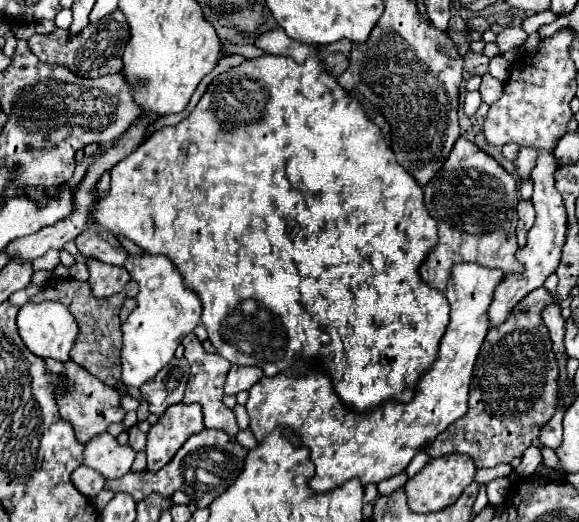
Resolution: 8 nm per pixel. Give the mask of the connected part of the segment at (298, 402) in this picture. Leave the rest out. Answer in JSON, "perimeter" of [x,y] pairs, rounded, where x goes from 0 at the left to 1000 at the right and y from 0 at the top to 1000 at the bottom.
{"perimeter":[[[794,504],[781,511],[770,554],[777,623],[760,653],[756,688],[750,692],[746,711],[725,726],[708,772],[674,768],[632,795],[611,795],[587,772],[560,711],[535,711],[522,722],[484,715],[477,722],[453,722],[428,749],[425,787],[432,795],[439,837],[453,849],[459,833],[487,822],[501,849],[532,856],[535,883],[546,895],[546,906],[535,918],[535,937],[546,944],[580,937],[604,918],[622,918],[632,933],[636,925],[656,925],[694,906],[718,868],[732,864],[756,830],[805,791],[815,703],[843,638],[839,592],[850,577],[853,550],[867,531],[867,519],[822,504]]]}

